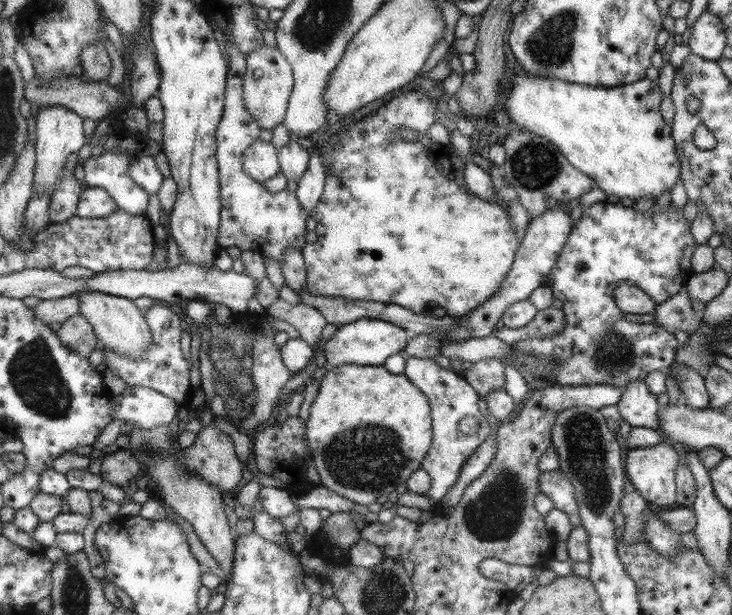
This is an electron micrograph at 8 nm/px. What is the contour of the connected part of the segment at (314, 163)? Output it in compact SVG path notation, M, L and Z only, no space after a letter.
M311 156L307 165L307 170L302 177L296 181L297 187L294 192L295 198L298 199L299 206L311 213L315 206L318 205L320 196L324 189L325 171L322 162L317 156Z

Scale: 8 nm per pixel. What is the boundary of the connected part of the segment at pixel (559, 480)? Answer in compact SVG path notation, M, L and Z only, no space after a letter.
M561 470L541 471L539 474L539 493L547 496L554 508L566 514L576 513L573 487Z

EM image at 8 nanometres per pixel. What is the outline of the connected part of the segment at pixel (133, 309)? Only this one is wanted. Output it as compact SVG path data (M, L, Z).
M82 290L76 292L78 300L78 313L86 318L93 327L98 342L118 355L136 359L142 355L144 348L151 340L149 327L143 312L135 306L133 300L120 297L119 295L103 294L101 291Z

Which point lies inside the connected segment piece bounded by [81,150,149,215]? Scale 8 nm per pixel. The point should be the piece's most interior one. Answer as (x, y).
(110, 171)

